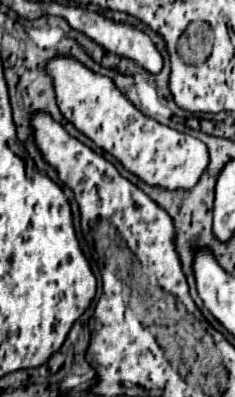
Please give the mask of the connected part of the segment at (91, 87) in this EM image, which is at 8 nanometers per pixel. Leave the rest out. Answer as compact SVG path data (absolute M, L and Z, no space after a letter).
M56 57L48 63L48 71L54 79L56 99L62 115L94 145L116 157L126 171L136 175L146 185L174 189L192 189L210 157L202 141L192 135L178 133L158 121L142 115L112 83L112 79L92 73L82 63L70 57Z

